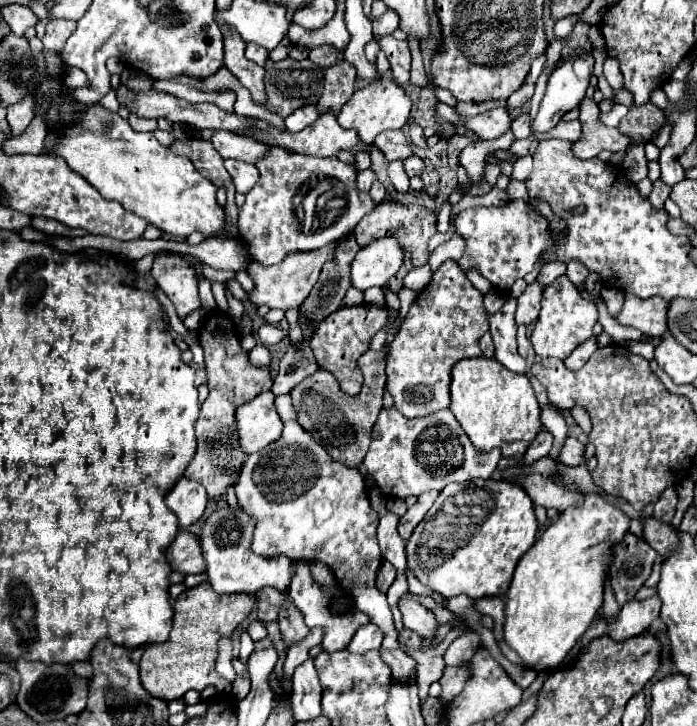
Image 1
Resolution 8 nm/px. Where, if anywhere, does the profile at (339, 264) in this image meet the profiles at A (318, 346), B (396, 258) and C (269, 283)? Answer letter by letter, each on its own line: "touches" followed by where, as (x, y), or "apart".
A: touches (330, 314)
B: touches (350, 267)
C: touches (319, 274)

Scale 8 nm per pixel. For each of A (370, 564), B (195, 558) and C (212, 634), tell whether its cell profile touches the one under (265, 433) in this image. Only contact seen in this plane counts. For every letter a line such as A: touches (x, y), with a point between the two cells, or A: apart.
A: touches (269, 443)
B: apart
C: apart

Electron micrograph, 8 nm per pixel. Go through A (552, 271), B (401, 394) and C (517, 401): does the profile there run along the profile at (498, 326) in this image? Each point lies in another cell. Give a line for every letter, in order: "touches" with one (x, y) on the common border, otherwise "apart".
A: apart
B: touches (487, 322)
C: touches (508, 368)

